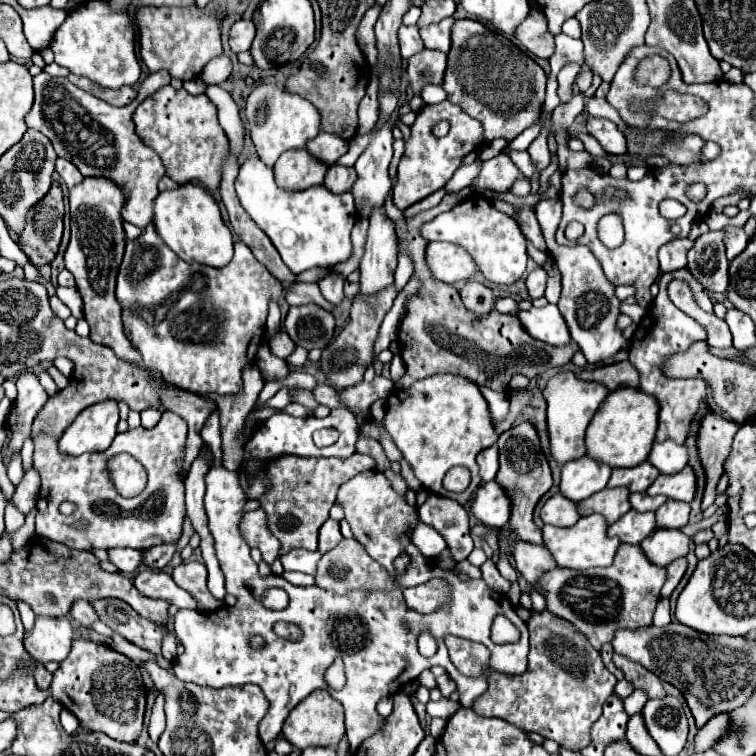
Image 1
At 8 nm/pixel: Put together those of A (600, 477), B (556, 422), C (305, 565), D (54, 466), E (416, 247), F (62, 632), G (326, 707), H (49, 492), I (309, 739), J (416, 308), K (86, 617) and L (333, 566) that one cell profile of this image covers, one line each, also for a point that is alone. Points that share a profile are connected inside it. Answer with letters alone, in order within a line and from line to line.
A
B
C
D H
E J
F
G I
K
L

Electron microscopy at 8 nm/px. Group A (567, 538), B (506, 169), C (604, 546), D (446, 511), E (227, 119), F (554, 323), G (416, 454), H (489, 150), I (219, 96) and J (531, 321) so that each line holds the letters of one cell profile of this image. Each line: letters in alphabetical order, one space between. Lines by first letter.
A C
B
D
E I
F J
G
H

